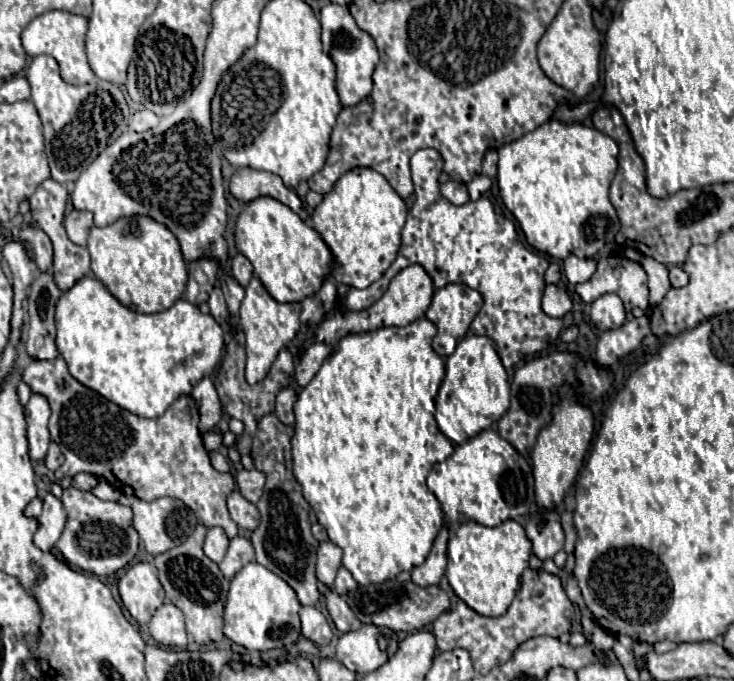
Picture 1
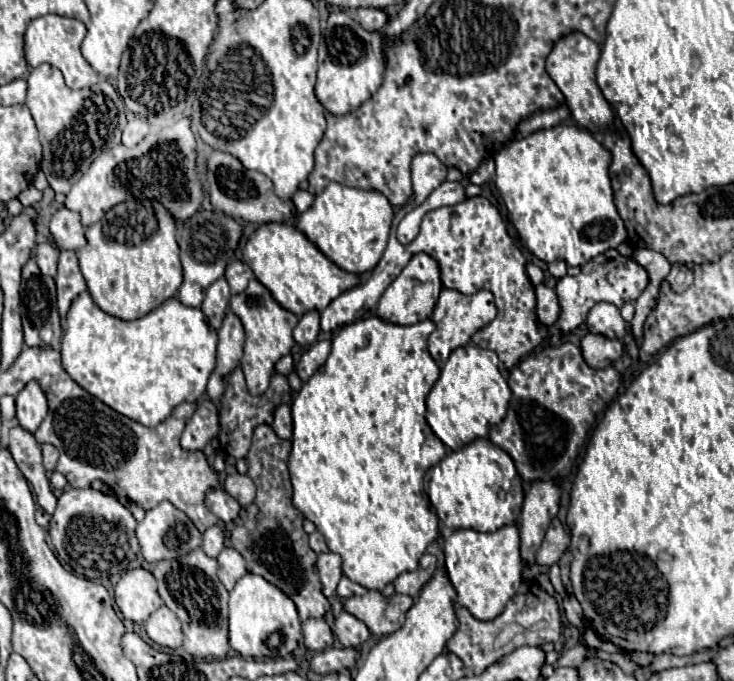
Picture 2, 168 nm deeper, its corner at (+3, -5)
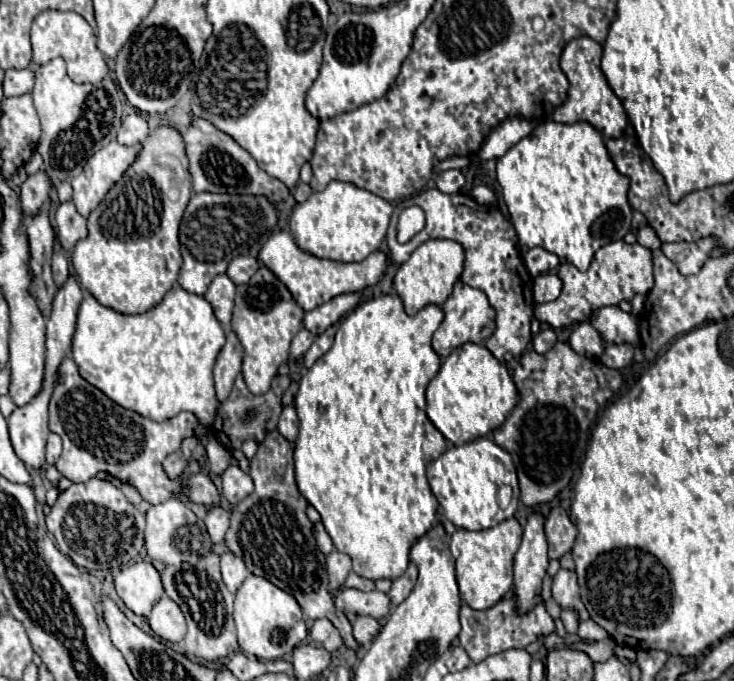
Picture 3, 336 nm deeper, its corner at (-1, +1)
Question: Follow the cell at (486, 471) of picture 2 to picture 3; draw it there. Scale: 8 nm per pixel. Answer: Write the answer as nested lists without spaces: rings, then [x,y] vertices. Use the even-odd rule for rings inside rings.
[[[479,437],[461,447],[449,447],[441,455],[455,499],[461,509],[445,511],[445,517],[461,529],[481,531],[514,516],[520,502],[520,489],[515,465],[509,453],[487,437]]]

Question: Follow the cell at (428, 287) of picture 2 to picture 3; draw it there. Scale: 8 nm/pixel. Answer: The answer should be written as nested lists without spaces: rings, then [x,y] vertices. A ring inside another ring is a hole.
[[[429,239],[429,241],[425,241],[409,257],[409,261],[405,261],[399,267],[399,271],[393,279],[393,287],[395,287],[397,295],[401,295],[401,299],[403,299],[405,313],[415,315],[421,307],[431,305],[431,303],[441,307],[445,303],[445,299],[451,295],[453,285],[463,271],[463,263],[465,263],[465,251],[457,241],[451,241],[451,239]]]

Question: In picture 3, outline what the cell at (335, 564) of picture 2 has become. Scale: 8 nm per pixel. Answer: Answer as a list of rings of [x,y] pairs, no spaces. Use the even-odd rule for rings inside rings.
[[[333,551],[327,555],[327,573],[329,573],[329,591],[335,593],[343,587],[347,575],[351,571],[351,559],[345,553]]]

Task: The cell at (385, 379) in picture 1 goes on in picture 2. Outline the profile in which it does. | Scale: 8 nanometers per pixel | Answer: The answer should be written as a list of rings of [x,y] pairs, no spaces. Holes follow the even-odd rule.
[[[367,317],[367,319],[361,319],[361,321],[355,321],[355,323],[341,327],[338,334],[332,339],[331,353],[329,353],[325,365],[321,365],[321,369],[317,369],[317,373],[303,385],[303,389],[295,395],[293,405],[291,405],[293,449],[291,449],[291,455],[289,455],[289,473],[291,473],[291,483],[293,483],[293,505],[311,523],[315,523],[319,533],[323,533],[329,551],[341,555],[343,573],[351,581],[359,583],[365,589],[383,591],[385,585],[395,581],[403,571],[415,571],[419,567],[421,555],[425,553],[429,543],[433,543],[435,537],[439,535],[437,515],[433,513],[433,507],[429,505],[429,497],[425,493],[425,481],[423,481],[425,471],[429,467],[437,465],[447,453],[441,439],[431,431],[429,425],[425,425],[425,411],[427,411],[425,399],[427,399],[431,387],[435,385],[435,381],[439,379],[439,367],[427,351],[427,337],[433,333],[433,329],[435,329],[435,325],[433,325],[431,319],[419,321],[419,323],[409,325],[409,327],[401,327],[401,325],[385,323],[379,317]]]

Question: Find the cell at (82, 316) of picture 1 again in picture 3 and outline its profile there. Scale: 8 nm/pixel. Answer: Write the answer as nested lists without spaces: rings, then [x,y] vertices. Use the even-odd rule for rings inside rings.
[[[181,287],[167,291],[165,299],[141,315],[123,315],[101,305],[91,293],[83,293],[77,313],[77,331],[73,335],[73,359],[85,381],[101,389],[117,405],[131,409],[147,419],[165,421],[181,411],[191,411],[199,417],[203,427],[209,427],[217,413],[217,399],[213,389],[213,365],[225,345],[225,333],[209,303],[195,293]]]

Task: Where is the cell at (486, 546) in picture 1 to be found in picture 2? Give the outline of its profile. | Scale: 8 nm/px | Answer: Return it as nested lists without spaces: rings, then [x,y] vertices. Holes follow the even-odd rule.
[[[505,525],[493,533],[457,529],[445,541],[445,573],[457,591],[457,603],[481,621],[491,621],[503,613],[507,601],[521,585],[521,539],[515,525]]]

